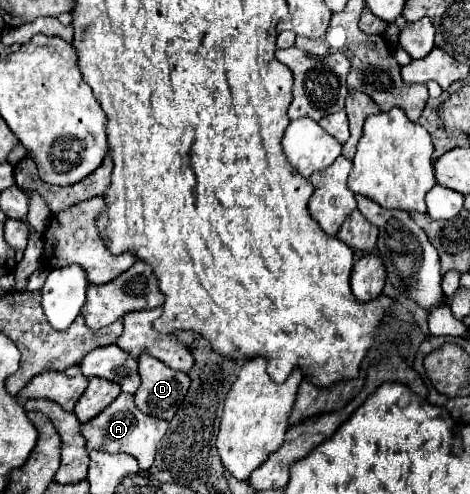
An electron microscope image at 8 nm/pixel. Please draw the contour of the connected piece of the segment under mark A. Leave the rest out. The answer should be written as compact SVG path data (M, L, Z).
M120 393L118 399L112 405L108 405L98 417L94 417L90 423L82 425L82 433L86 437L86 445L90 451L92 449L102 449L102 451L112 451L112 453L124 451L124 453L136 457L142 469L148 469L154 463L158 443L164 437L166 429L168 429L168 421L154 419L154 417L138 411L134 397L128 393Z

